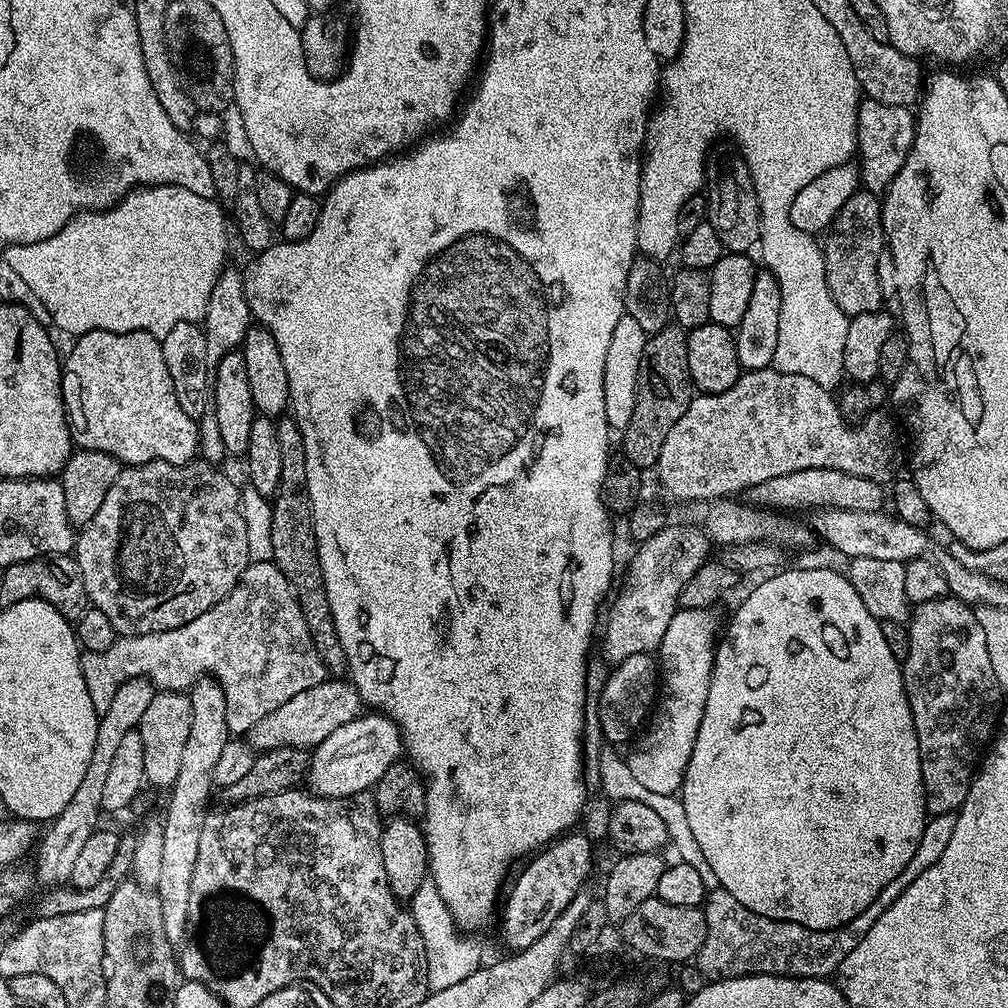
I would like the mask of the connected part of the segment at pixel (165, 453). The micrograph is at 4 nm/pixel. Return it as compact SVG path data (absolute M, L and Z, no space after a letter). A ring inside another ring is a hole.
M94 329L92 332L87 332L85 336L75 337L72 349L69 350L68 356L63 357L62 367L60 370L60 389L64 395L64 410L68 413L68 418L70 421L70 427L72 430L72 442L77 449L89 448L90 450L98 450L99 452L105 452L110 454L119 460L121 465L131 466L134 464L148 464L151 460L161 460L162 462L170 462L171 464L191 464L197 459L200 450L200 429L198 427L197 421L190 418L190 414L186 414L186 410L182 410L182 406L178 406L178 394L174 394L174 382L170 382L170 370L166 370L166 358L162 358L162 346L160 345L160 340L157 337L151 336L149 332L107 332L106 330Z

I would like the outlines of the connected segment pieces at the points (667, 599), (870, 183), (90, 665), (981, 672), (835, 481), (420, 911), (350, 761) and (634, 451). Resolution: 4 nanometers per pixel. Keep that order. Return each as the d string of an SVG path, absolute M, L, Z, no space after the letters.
M665 526L658 534L636 548L636 557L628 568L624 589L616 596L608 612L608 625L604 628L603 659L615 666L630 658L630 654L652 654L659 649L662 634L670 626L670 618L680 607L682 586L709 559L710 541L696 526L672 528Z
M861 99L860 109L856 112L856 146L860 183L867 191L877 194L887 192L890 182L894 182L898 170L902 170L910 154L915 133L916 122L912 108L886 106L877 100Z
M271 560L249 563L247 570L240 575L240 581L234 590L230 590L230 594L226 594L226 598L181 628L141 636L120 636L106 650L84 652L80 665L97 716L110 710L111 699L128 680L146 678L157 689L184 692L207 674L222 686L222 694L226 698L226 722L232 734L251 733L253 726L266 718L270 710L278 710L282 702L290 702L294 694L302 694L302 690L318 686L326 678L324 663L310 638L310 630L306 626L302 606L298 606L296 592L290 582L286 582L282 570L278 570Z
M951 594L934 598L934 602L915 605L906 625L909 632L909 653L902 661L902 671L904 689L914 718L914 730L918 734L918 754L922 762L926 806L932 816L955 813L964 805L964 799L972 785L972 777L976 775L981 763L982 753L997 731L1002 715L1002 687L990 664L986 637L975 617L973 605L966 604Z
M811 468L810 470L794 470L794 474L778 474L778 478L758 482L758 486L748 489L746 496L753 505L769 506L774 510L833 508L834 510L878 512L886 504L885 489L878 482L870 478L862 478L858 474L846 474L842 470L830 470L829 468Z
M431 882L418 886L418 894L410 898L410 911L414 918L414 926L418 926L418 934L422 934L422 946L426 946L428 987L432 992L446 990L446 986L454 986L454 982L470 978L474 970L482 967L480 944L472 937L475 935L462 934L461 929L456 927L456 919L452 917L446 902Z
M361 714L355 716L346 726L338 726L334 734L322 738L322 742L311 749L308 770L306 773L306 784L317 796L340 798L342 796L353 796L359 792L368 792L376 787L378 778L390 770L392 764L397 763L402 756L402 741L400 738L400 727L386 715L383 714Z
M669 324L662 331L651 333L643 350L634 414L622 429L622 454L641 470L655 469L658 454L662 454L662 442L666 442L666 434L670 434L674 422L678 422L678 418L686 414L693 398L694 385L690 378L687 331L679 325Z

